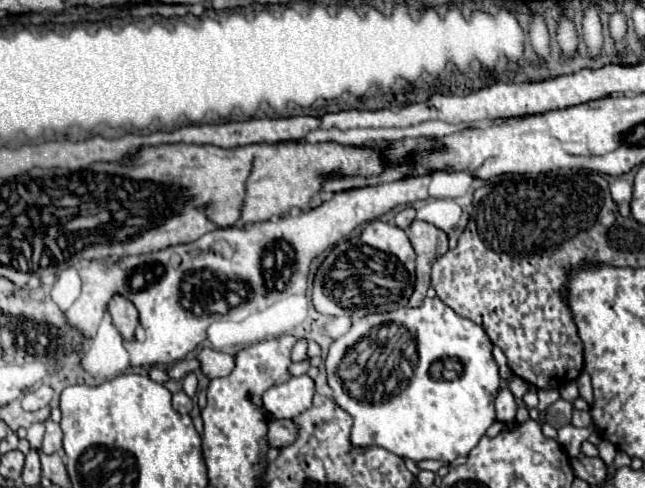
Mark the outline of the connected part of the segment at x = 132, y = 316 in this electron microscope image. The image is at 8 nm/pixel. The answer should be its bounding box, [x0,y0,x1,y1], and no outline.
[109,297,139,341]

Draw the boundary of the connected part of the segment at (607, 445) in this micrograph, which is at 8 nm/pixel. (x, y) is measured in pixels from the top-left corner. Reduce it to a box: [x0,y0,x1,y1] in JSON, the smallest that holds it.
[598,440,617,466]

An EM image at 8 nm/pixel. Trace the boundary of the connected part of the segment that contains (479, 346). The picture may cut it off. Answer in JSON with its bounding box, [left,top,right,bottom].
[325,297,501,463]

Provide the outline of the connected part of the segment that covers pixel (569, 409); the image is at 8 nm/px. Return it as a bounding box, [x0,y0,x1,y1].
[545,399,573,429]

